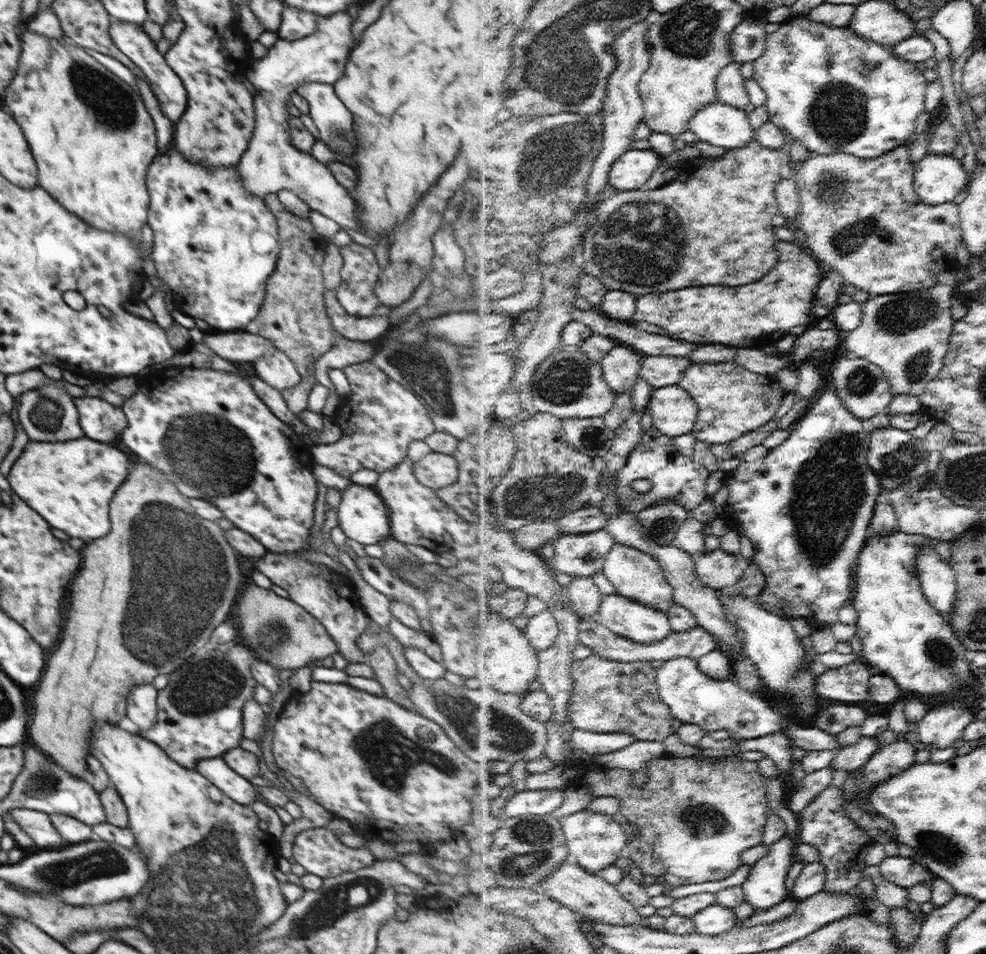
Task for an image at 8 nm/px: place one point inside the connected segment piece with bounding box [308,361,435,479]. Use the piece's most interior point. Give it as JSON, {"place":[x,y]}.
{"place":[381,418]}

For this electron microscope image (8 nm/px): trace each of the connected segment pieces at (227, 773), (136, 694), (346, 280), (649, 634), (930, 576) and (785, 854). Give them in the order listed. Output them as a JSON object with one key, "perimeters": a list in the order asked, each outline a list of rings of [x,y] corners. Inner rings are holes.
{"perimeters":[[[[221,756],[198,760],[195,771],[217,786],[226,796],[242,805],[251,806],[257,800],[253,784],[231,770]]],[[[140,684],[128,694],[126,716],[139,730],[150,730],[157,720],[157,691],[153,684]]],[[[352,241],[339,251],[343,265],[342,282],[334,291],[338,302],[349,315],[357,317],[374,315],[380,302],[374,296],[373,289],[381,271],[374,248]]],[[[618,592],[604,595],[600,619],[616,634],[642,644],[660,642],[674,632],[669,613]]],[[[934,545],[923,547],[919,568],[922,590],[928,601],[948,620],[956,598],[956,577],[949,563],[936,553]]],[[[788,833],[782,840],[770,847],[770,853],[753,865],[746,884],[746,900],[756,911],[772,909],[788,898],[788,874],[795,861],[794,852],[801,841]]]]}

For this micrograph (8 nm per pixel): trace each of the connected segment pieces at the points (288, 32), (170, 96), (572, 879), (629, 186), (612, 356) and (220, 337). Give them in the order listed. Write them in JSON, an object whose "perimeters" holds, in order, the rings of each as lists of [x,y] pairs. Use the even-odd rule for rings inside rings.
{"perimeters":[[[[286,7],[281,15],[281,24],[275,32],[278,39],[299,40],[317,34],[321,16],[296,7]]],[[[113,18],[109,23],[109,36],[111,37],[111,42],[114,42],[114,45],[130,58],[134,65],[138,66],[139,70],[142,70],[142,73],[146,76],[146,82],[160,103],[160,109],[164,111],[164,115],[168,119],[176,124],[182,114],[185,113],[188,95],[184,84],[167,64],[164,55],[158,52],[157,44],[148,37],[141,25],[128,24]]],[[[570,854],[566,864],[562,864],[562,868],[558,868],[552,876],[546,878],[545,882],[542,882],[542,886],[544,892],[550,894],[554,900],[562,902],[595,922],[620,926],[644,922],[641,910],[636,908],[630,900],[624,898],[616,884],[612,884],[604,876],[598,876],[586,869],[582,863],[578,862],[575,855]]],[[[654,149],[630,150],[613,166],[611,183],[618,190],[637,190],[647,188],[654,172],[660,168],[663,156]]],[[[617,344],[606,356],[604,365],[606,380],[618,394],[631,392],[641,377],[646,355],[628,344]]],[[[245,330],[228,332],[205,332],[202,338],[210,350],[230,362],[254,362],[264,354],[272,354],[275,346],[272,341]]]]}

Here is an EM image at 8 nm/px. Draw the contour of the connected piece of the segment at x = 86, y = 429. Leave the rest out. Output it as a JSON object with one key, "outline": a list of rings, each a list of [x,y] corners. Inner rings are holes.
{"outline":[[[74,397],[78,420],[85,436],[98,442],[122,441],[122,431],[128,420],[120,406],[114,406],[99,397]]]}

